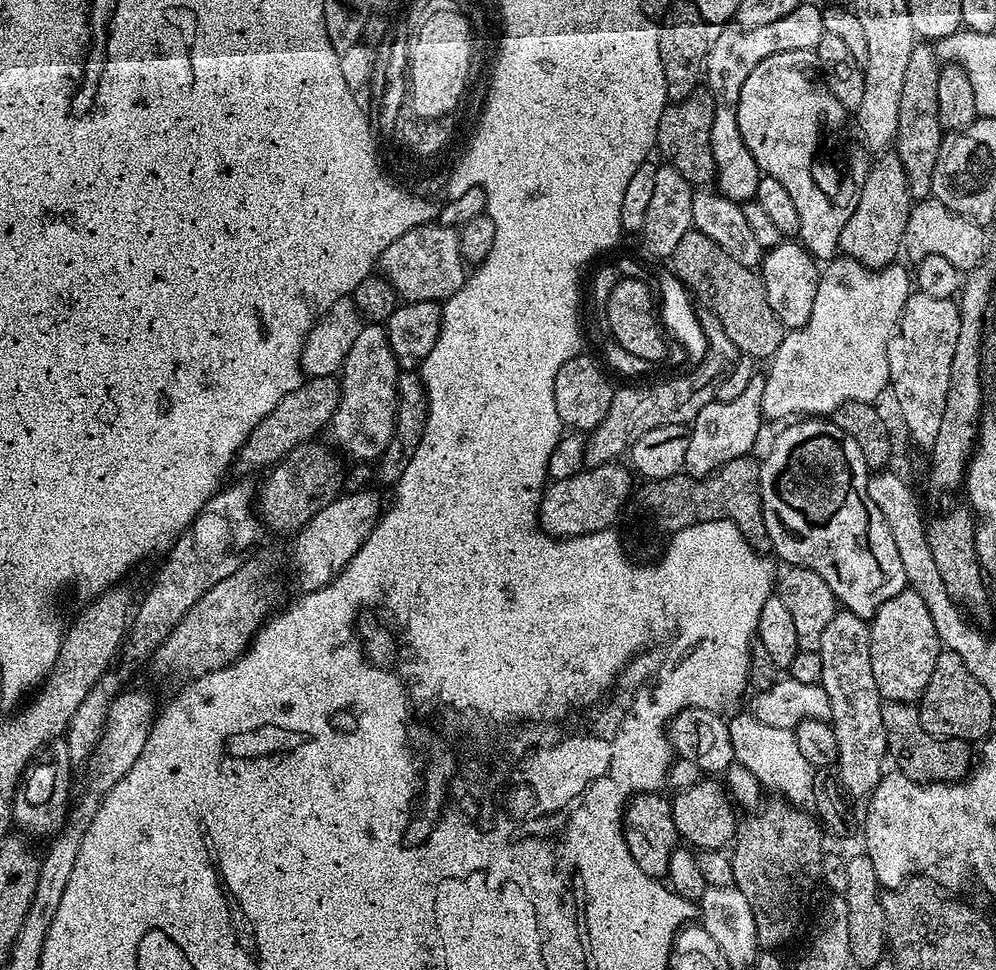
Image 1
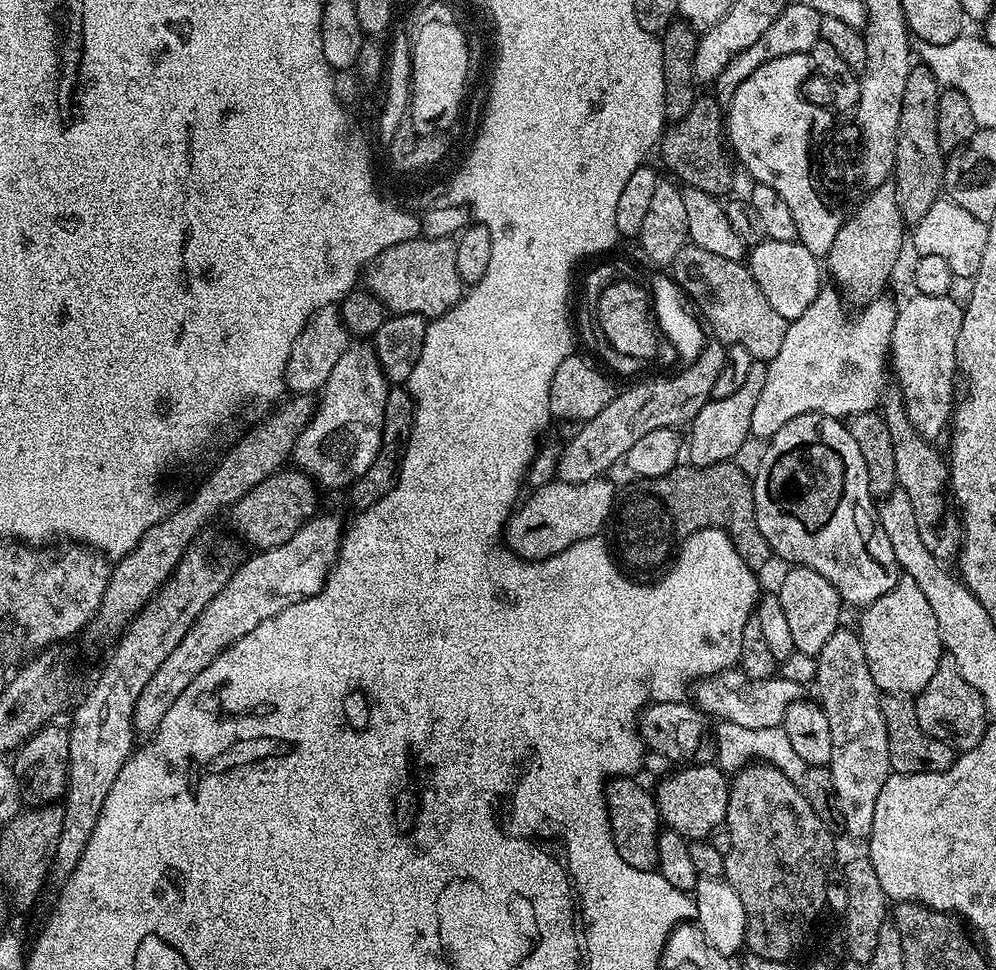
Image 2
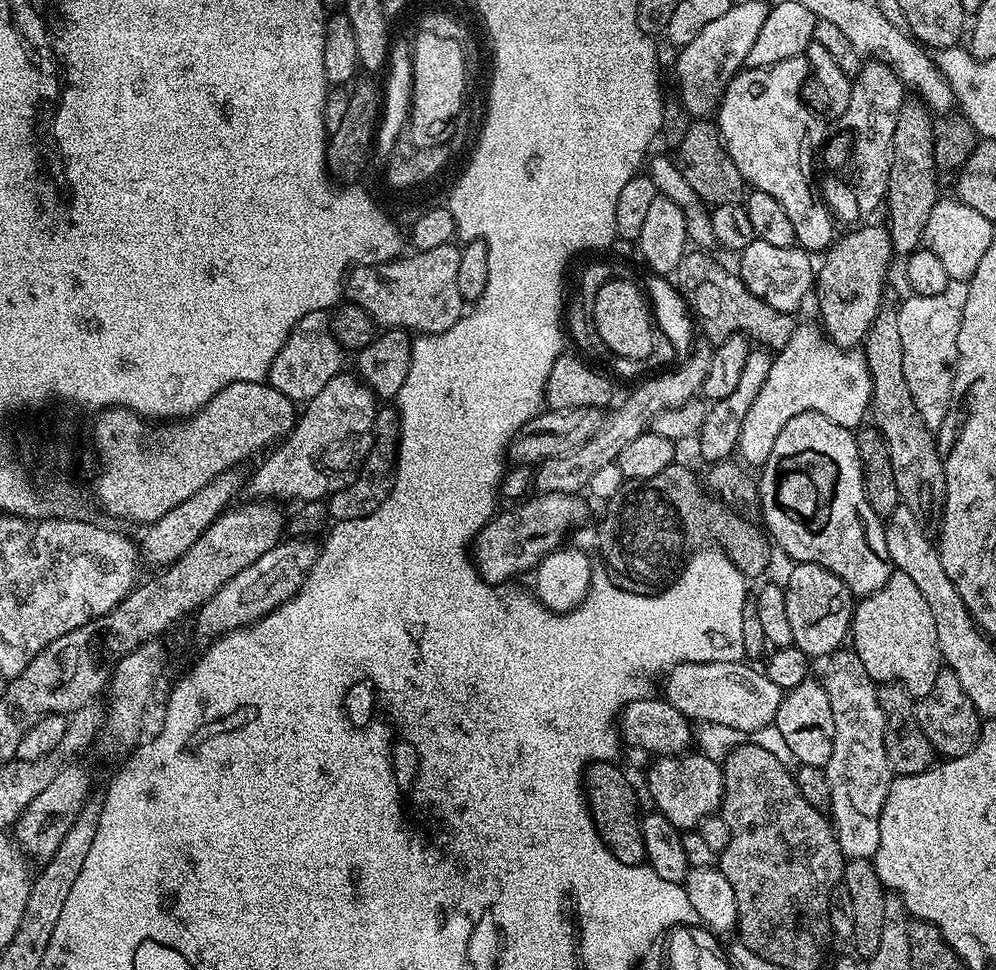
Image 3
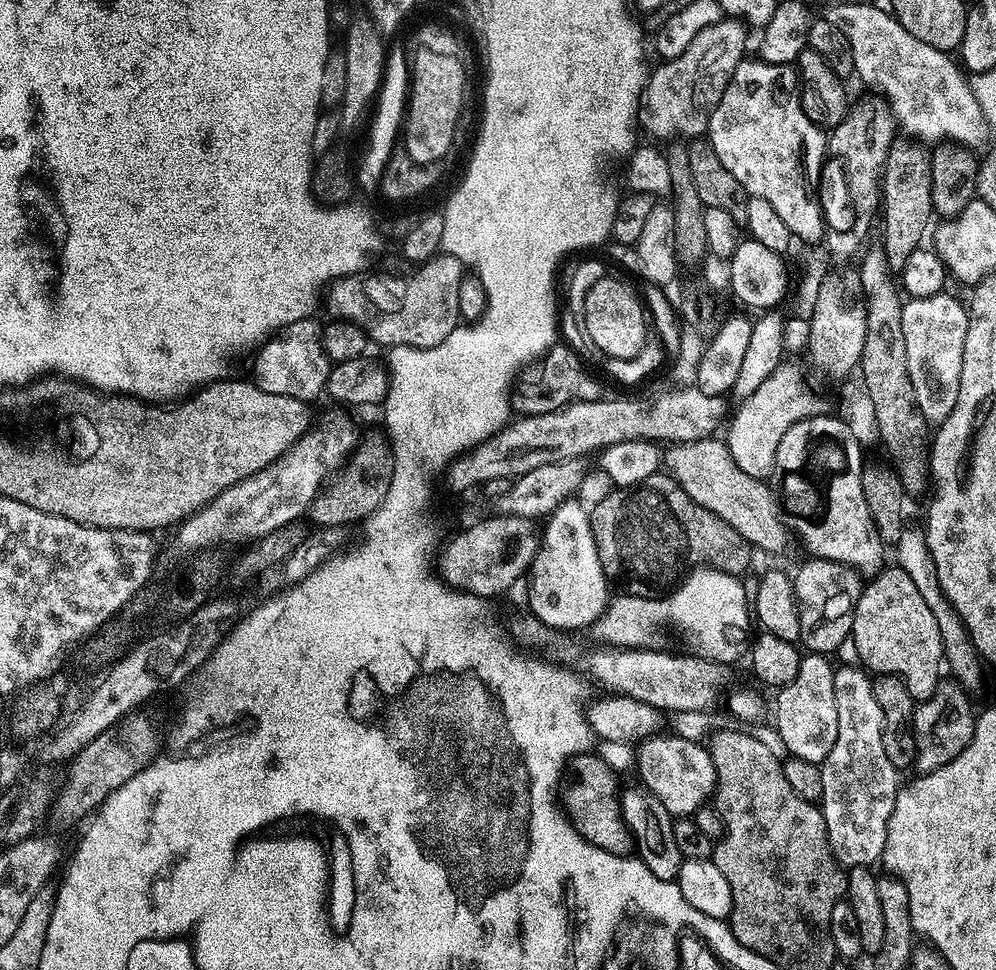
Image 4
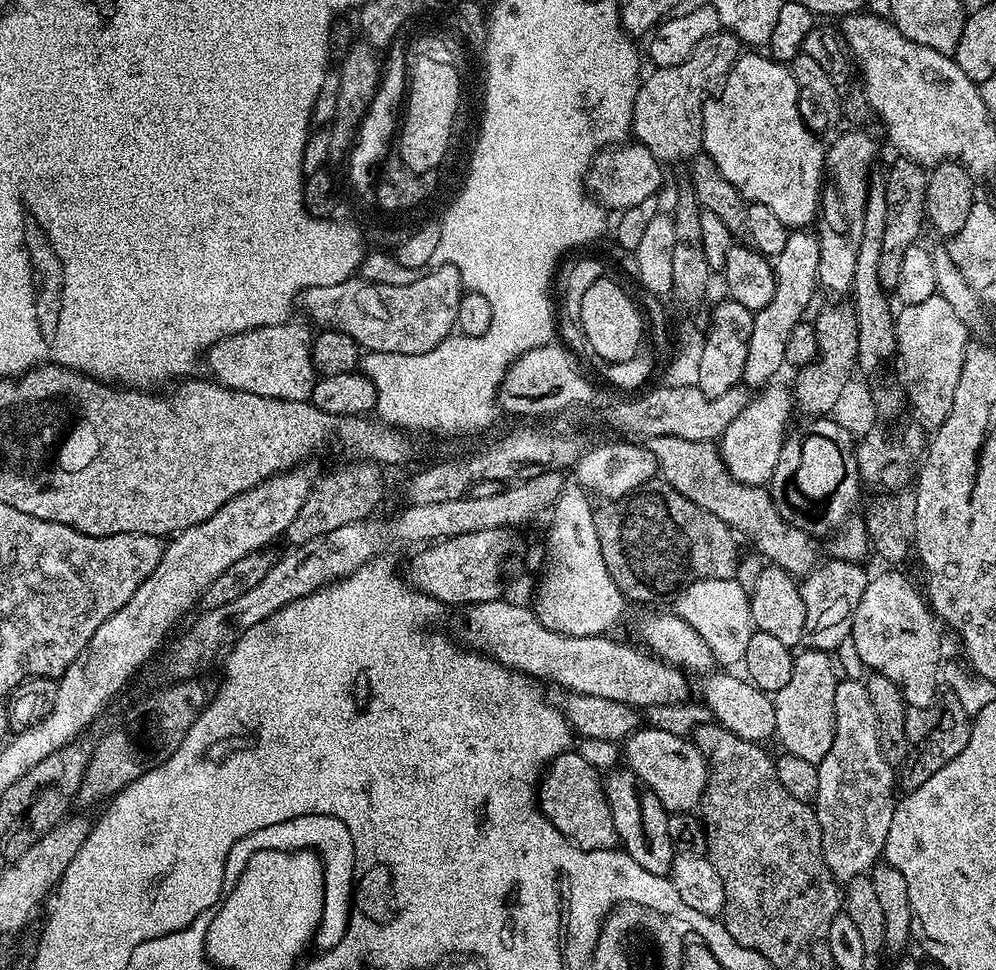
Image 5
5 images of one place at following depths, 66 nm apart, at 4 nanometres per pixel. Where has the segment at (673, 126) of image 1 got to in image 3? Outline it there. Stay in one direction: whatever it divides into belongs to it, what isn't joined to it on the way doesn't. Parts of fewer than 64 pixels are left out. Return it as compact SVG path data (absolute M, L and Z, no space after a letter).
M696 118L691 121L680 148L674 152L674 159L682 178L690 182L690 190L694 190L694 194L698 194L698 198L705 204L738 204L745 199L746 185L742 174L738 166L734 166L720 139L719 127L711 119Z

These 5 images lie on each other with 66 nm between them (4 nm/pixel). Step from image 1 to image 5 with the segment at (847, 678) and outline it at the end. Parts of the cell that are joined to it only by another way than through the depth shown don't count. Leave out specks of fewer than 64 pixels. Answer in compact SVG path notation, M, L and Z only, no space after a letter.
M837 679L834 690L834 718L836 733L830 746L830 754L818 765L818 794L814 801L816 817L822 830L822 850L826 864L837 881L846 882L855 876L863 876L883 857L886 834L890 834L892 810L898 800L892 797L894 769L882 758L878 742L878 718L870 702L868 685L861 680Z

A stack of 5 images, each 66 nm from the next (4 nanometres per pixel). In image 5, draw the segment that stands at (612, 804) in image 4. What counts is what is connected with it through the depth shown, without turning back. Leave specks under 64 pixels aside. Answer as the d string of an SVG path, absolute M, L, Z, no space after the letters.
M576 750L556 756L547 765L542 776L542 787L538 792L538 804L548 821L580 848L612 850L620 843L601 773Z

